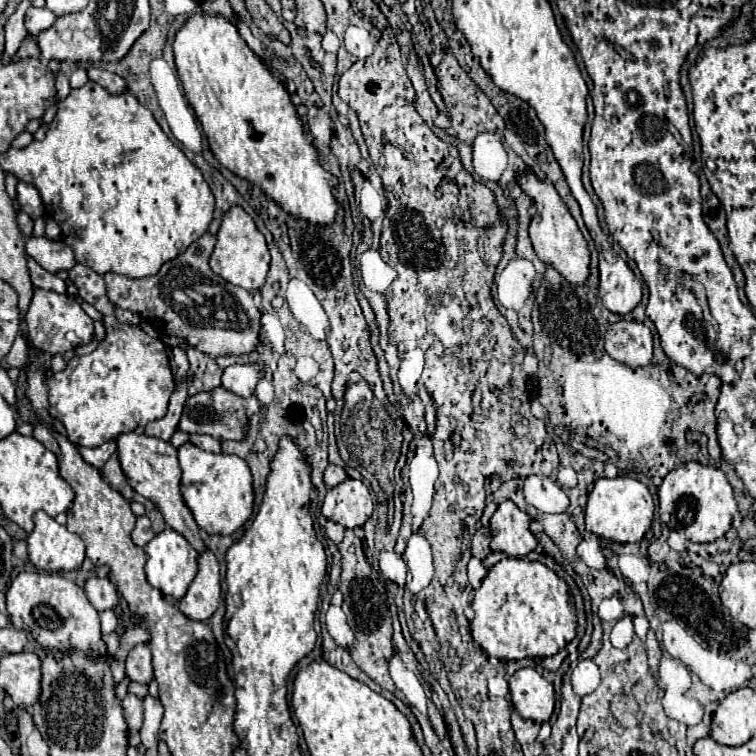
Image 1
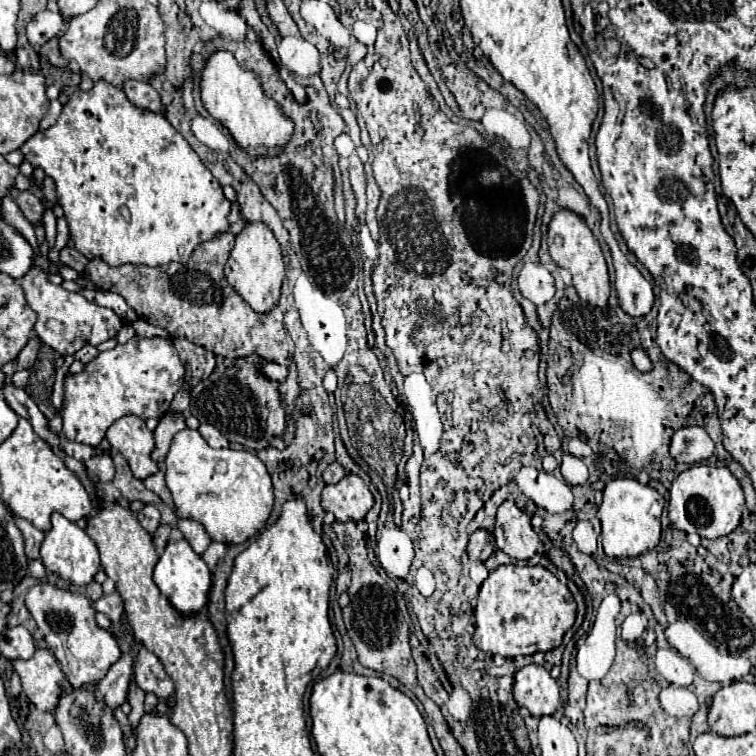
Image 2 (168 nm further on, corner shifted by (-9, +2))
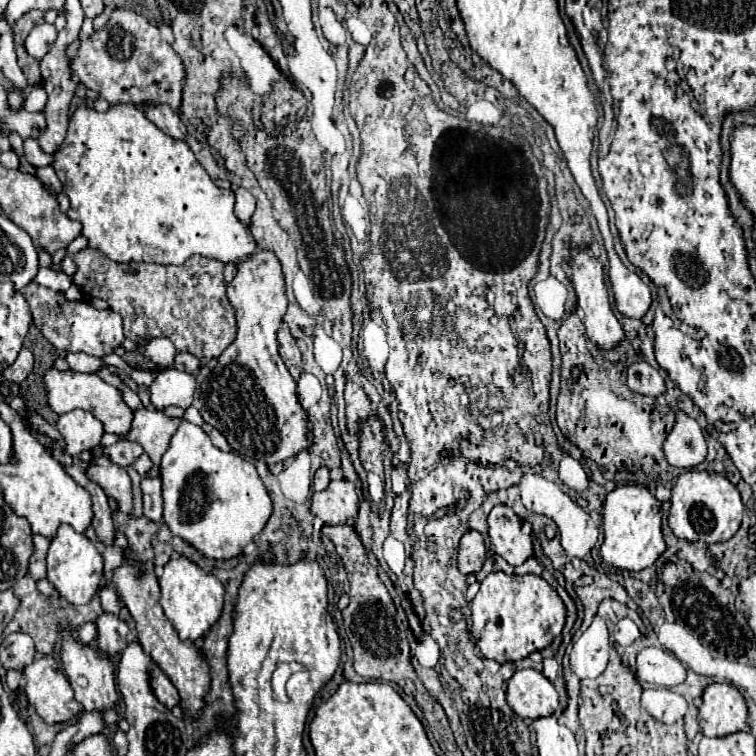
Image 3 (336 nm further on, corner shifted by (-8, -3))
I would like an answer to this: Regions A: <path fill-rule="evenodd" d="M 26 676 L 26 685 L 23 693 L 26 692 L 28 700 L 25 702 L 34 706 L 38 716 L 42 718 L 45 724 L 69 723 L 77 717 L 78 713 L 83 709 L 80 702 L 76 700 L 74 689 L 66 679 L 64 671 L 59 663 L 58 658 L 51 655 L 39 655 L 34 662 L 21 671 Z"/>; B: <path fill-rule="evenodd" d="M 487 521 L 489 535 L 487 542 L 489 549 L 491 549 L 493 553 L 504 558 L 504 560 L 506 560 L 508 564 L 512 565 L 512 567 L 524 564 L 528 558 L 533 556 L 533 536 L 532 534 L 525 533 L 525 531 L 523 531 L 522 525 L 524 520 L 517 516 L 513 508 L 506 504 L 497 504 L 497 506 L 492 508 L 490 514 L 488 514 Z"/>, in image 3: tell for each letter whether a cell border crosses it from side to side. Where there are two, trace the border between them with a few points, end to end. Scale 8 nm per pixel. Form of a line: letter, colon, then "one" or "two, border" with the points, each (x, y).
A: one
B: one

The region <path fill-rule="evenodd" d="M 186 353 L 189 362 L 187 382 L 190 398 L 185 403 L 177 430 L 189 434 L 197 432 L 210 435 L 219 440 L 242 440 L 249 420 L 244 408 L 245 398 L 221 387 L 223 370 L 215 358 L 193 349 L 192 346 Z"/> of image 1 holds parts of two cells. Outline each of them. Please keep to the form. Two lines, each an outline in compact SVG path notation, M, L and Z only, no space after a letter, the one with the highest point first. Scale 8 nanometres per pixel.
M193 349L186 350L189 368L187 373L188 393L196 395L201 392L214 392L221 386L223 370L215 358Z
M217 387L214 392L201 392L191 395L185 403L177 430L184 433L210 435L219 440L242 440L249 417L244 408L245 398Z

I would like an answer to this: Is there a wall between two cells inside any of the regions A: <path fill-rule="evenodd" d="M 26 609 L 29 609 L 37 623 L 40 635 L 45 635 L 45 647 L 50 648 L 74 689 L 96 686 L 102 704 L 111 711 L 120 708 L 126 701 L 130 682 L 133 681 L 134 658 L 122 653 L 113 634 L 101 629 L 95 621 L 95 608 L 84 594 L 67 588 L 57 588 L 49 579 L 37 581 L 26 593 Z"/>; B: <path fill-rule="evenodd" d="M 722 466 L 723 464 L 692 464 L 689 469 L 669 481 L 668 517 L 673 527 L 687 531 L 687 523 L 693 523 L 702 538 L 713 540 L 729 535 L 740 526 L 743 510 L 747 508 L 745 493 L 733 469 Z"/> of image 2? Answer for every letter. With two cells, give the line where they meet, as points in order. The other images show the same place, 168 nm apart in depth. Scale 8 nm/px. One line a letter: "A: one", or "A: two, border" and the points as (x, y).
A: two, border (122, 653), (96, 683), (96, 686)
B: one

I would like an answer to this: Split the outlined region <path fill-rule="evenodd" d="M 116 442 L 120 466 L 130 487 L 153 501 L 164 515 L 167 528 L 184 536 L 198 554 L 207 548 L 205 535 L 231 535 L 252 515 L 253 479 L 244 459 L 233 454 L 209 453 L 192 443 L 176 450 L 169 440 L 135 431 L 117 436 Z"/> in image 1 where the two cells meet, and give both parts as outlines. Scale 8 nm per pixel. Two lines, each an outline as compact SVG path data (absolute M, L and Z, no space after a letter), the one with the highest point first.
M135 431L117 436L116 442L120 466L124 469L130 487L154 502L155 508L158 508L164 515L167 528L172 528L184 536L198 554L205 551L207 548L205 535L196 524L192 511L188 506L185 506L184 498L181 498L181 467L174 445L169 440L164 441L157 439L157 437L137 434Z
M192 443L177 450L177 459L181 467L181 498L204 535L231 535L247 522L253 512L254 494L252 474L244 459L233 454L209 453Z

